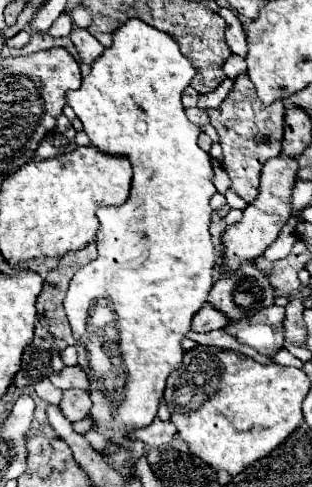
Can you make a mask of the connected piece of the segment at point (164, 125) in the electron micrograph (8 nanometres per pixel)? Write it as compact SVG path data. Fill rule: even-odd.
M131 19L127 21L121 29L117 29L117 33L113 35L113 45L109 49L105 49L105 53L91 65L91 73L87 77L83 77L83 83L81 83L81 89L77 91L71 91L67 93L67 105L73 107L73 111L77 113L77 117L81 119L83 123L83 129L85 133L89 135L93 147L97 147L99 151L105 151L109 155L115 155L115 157L125 157L129 159L131 167L133 167L133 183L131 183L131 195L129 199L125 201L125 205L121 207L99 207L97 209L97 219L101 223L99 227L99 233L97 233L97 249L99 249L99 257L95 261L91 261L89 265L83 265L71 279L71 285L67 289L67 295L65 295L65 313L69 317L69 323L71 323L71 329L73 329L73 337L77 341L77 353L79 353L79 367L85 369L89 381L91 381L91 401L93 401L93 407L91 407L91 413L89 417L97 423L95 429L99 429L99 433L111 437L111 441L119 447L125 447L133 453L131 461L135 461L143 451L145 451L145 445L143 443L137 443L137 441L131 441L127 439L121 429L131 429L135 427L137 423L151 423L157 415L157 407L163 399L163 391L165 391L165 381L167 377L179 367L181 359L183 359L183 351L181 351L181 341L183 337L191 331L191 319L193 315L207 303L207 293L211 291L213 283L215 283L215 273L213 273L213 267L215 267L215 261L217 261L217 255L215 255L215 245L211 241L211 233L209 233L209 225L211 225L211 197L215 195L215 187L211 183L213 179L213 167L211 167L211 159L209 155L197 145L197 139L199 139L199 133L201 129L197 125L193 125L187 115L185 115L185 109L181 105L181 93L185 91L185 87L191 83L195 75L195 69L191 65L191 61L187 61L187 57L183 57L181 49L179 49L179 43L163 33L163 31L157 31L153 29L151 25L139 21L139 19Z

